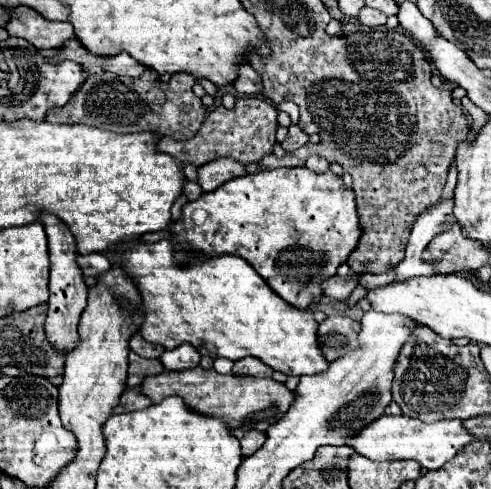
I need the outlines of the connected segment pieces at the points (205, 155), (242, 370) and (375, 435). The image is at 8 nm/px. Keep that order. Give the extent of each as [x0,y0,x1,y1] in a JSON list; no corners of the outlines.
[[170,96,276,166],[232,356,272,378],[348,416,474,470]]

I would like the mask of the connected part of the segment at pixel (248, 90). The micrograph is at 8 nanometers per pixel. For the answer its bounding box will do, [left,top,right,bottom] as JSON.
[234,62,262,94]

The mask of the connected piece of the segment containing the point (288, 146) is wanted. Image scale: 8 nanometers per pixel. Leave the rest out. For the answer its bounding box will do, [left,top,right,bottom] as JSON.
[282,124,308,152]

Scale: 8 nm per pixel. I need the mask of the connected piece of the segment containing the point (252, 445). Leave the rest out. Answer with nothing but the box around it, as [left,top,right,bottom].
[236,430,266,456]

